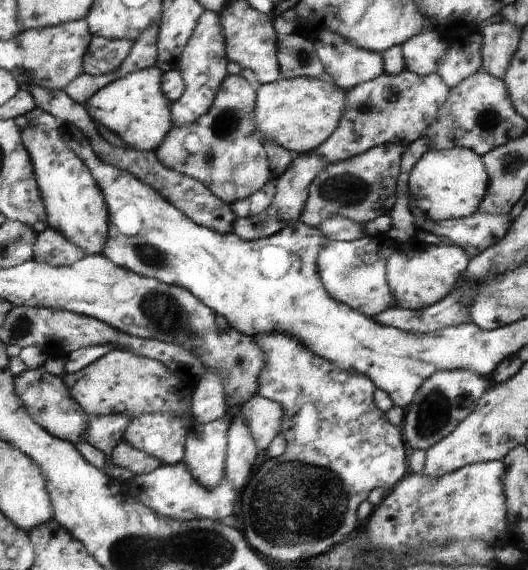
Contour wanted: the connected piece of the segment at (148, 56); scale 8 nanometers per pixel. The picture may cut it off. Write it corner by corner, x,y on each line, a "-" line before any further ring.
161,18
135,40
135,44
131,48
129,55
124,59
119,70
117,70
118,78
126,76
137,69
150,68
157,64
157,40
160,32
160,20

